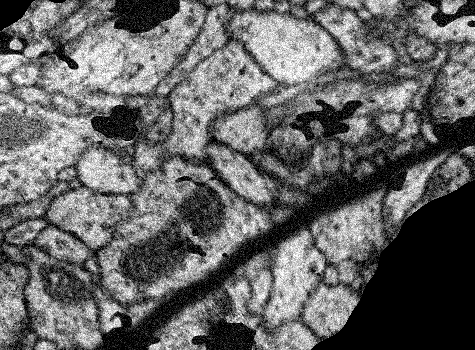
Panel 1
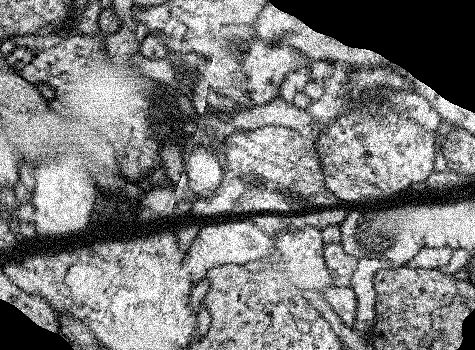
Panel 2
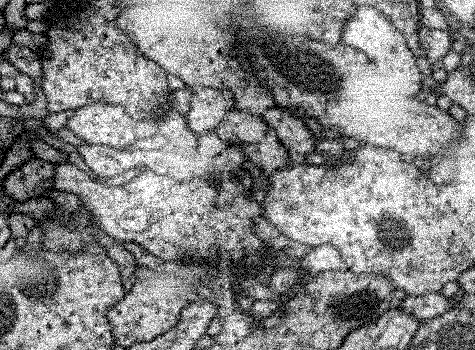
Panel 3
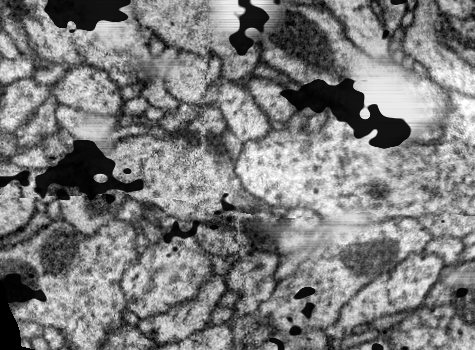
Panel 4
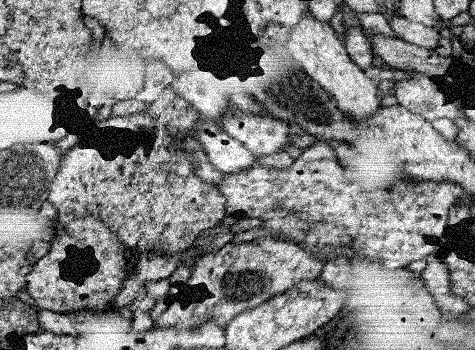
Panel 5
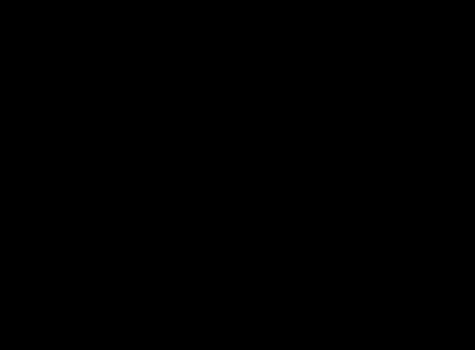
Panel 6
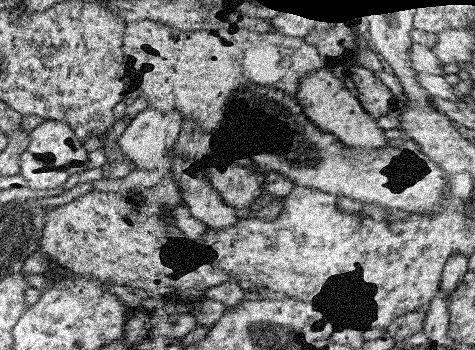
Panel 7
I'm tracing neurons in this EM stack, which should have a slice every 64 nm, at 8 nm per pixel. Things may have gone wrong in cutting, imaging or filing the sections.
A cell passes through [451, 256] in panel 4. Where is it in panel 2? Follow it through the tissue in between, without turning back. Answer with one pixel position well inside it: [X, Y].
[151, 47]

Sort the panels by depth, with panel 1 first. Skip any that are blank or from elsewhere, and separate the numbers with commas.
1, 2, 5, 7, 4, 3

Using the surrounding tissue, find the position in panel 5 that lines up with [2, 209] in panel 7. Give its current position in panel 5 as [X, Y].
[6, 161]

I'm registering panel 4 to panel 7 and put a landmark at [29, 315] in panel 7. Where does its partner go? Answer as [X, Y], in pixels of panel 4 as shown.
[136, 264]

